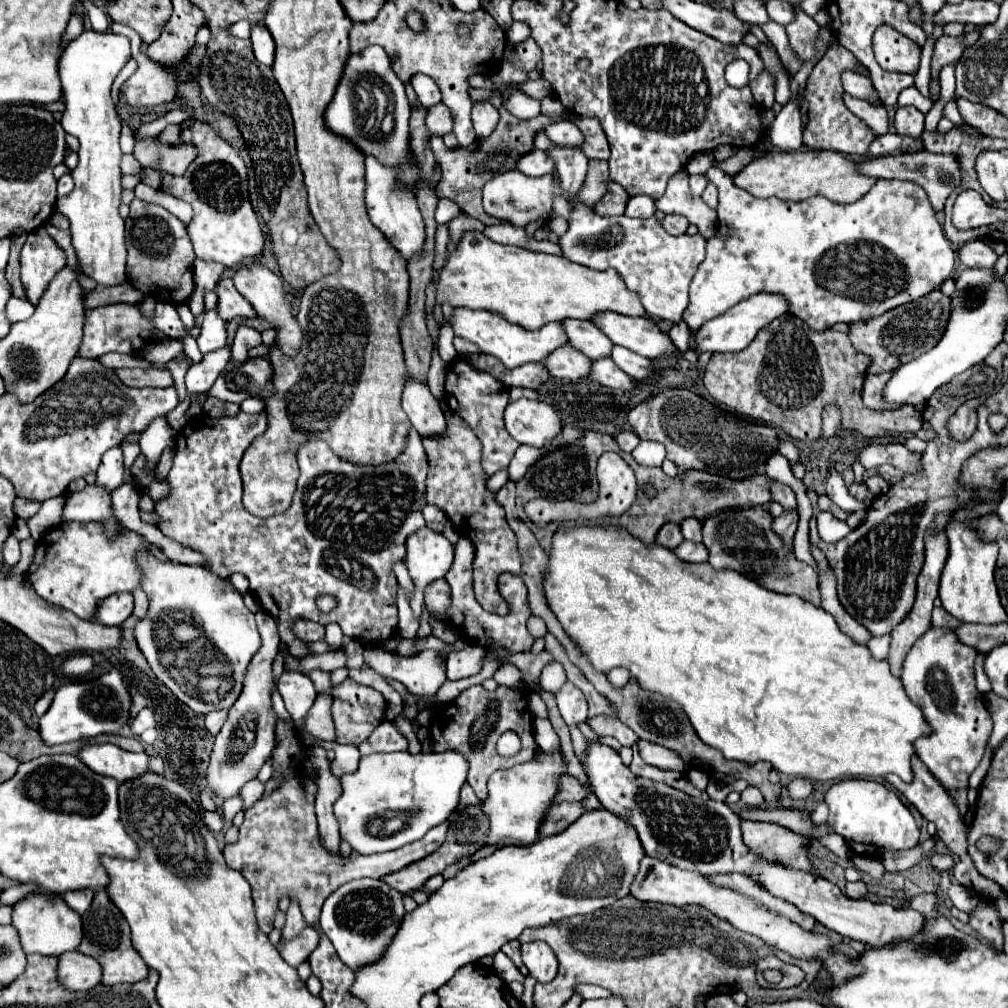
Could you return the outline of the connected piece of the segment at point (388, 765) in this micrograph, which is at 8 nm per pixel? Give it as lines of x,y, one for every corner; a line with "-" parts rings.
405,750
361,756
359,768
339,778
341,796
333,804
333,812
341,838
359,854
389,852
423,838
457,808
467,768
463,754
451,750
443,754
411,754

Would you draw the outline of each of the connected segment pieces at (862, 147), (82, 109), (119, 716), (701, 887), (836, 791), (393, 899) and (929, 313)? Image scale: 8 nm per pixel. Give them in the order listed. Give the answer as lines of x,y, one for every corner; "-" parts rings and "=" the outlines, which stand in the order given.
829,48
825,56
815,64
809,80
807,80
807,92
801,104
803,114
803,142
811,150
835,150
835,152
847,152
847,154
867,154
867,146
875,140
875,134
869,130
869,126
851,114
847,106
843,104
843,88
841,88
841,72
843,70
855,70
857,58
845,50
845,48
=
83,30
69,42
59,60
59,78
63,88
65,112
61,126
67,134
75,136
81,144
79,164
71,170
75,188
67,198
57,200
57,210
71,222
71,240
85,276
93,278
99,286
119,286
127,280
125,270
125,222
119,216
121,204
121,148
119,132
121,122
117,108
111,100
113,80
129,62
131,50
125,36
113,32
=
117,670
91,682
71,682
55,692
51,708
39,718
39,734
47,746
93,738
97,734
117,734
129,720
129,704
127,686
=
645,856
641,860
641,868
639,874
635,876
633,884
631,884
631,896
643,902
667,902
673,906
685,906
685,904
703,904
707,910
711,910
713,914
717,914
719,918
731,922
735,928
755,934
761,940
765,940
767,944
771,944
773,948
785,950
791,956
797,958
819,958
825,968
831,974
831,982
839,984
843,980
847,980
849,976
859,974
861,970
855,966
853,960
849,960
843,954
835,954
829,946
829,938
817,932
807,932
803,928
799,928
797,924
793,924
791,920
777,916
769,910
765,910
763,906
759,906
757,902
753,902
747,896
741,896
737,892
725,890
725,888
717,888
713,884
707,882
707,876
699,874
699,872
691,872
691,870
679,870
667,862
659,862
657,858
=
841,780
835,782
827,794
825,802
829,804
827,824
833,832
841,834
847,846
857,854
867,854
867,848
877,848
877,856
883,850
907,850
919,842
919,828
911,810
899,800
899,796
887,786
873,780
=
359,878
343,884
323,904
321,932
333,942
341,962
353,972
383,958
387,946
395,938
405,916
403,894
387,886
383,880
=
933,290
931,294
915,302
909,302
907,306
897,306
895,310
889,310
879,318
851,324
849,338
857,352
871,356
869,374
891,372
901,364
917,358
919,354
931,350
943,336
949,316
951,316
951,296
945,296
941,290

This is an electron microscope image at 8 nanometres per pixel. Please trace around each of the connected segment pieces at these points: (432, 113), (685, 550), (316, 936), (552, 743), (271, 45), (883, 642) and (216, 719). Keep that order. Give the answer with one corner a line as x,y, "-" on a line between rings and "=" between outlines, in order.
435,104
433,108
429,108
425,124
427,124
427,130
429,130
431,136
433,134
443,136
443,134
451,132
451,128
453,128
453,116
451,116
451,112
449,112
447,106
=
685,540
675,548
675,554
685,562
707,562
707,548
703,546
703,542
695,544
=
305,928
305,930
303,930
299,936
295,936
293,940
289,940
289,942
279,942
277,948
279,948
283,960
285,960
289,966
297,968
297,966
299,966
301,962
305,962
307,956
317,948
319,940
321,940
321,934
319,934
317,928
=
535,720
535,724
533,724
533,734
535,734
537,746
539,746
543,752
547,752
547,754
559,752
561,742
559,742
559,736
557,736
557,732
553,730
553,726
551,726
549,720
=
253,26
251,30
251,42
253,42
253,52
255,58
267,66
273,64
273,52
275,52
275,42
269,34
267,28
261,26
=
881,636
881,638
871,638
871,642
867,644
867,648
873,652
875,658
883,660
887,656
887,650
889,650
889,636
=
217,710
217,712
211,712
205,716
205,728
213,734
217,734
223,726
223,722
227,720
227,710

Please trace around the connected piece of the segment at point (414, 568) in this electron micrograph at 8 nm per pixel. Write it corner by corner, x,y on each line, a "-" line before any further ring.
423,526
407,538
405,548
407,548
405,566
415,586
411,608
417,620
421,622
425,606
425,588
433,580
439,580
447,574
447,570
453,564
453,546
443,534

